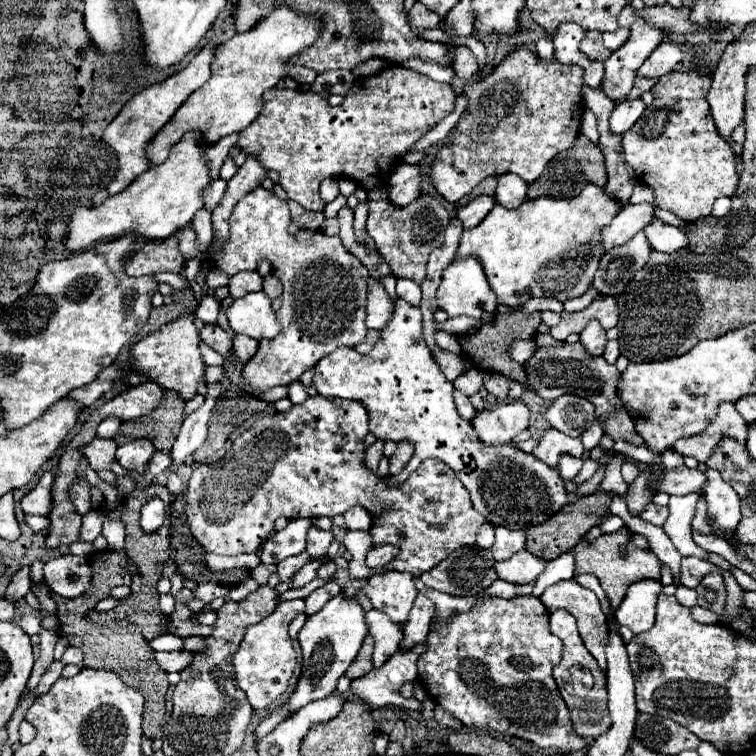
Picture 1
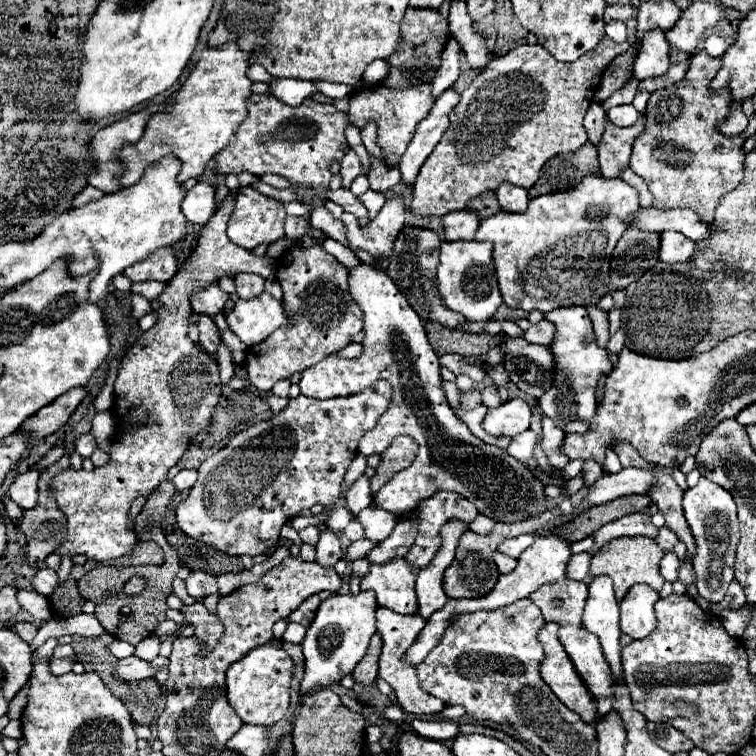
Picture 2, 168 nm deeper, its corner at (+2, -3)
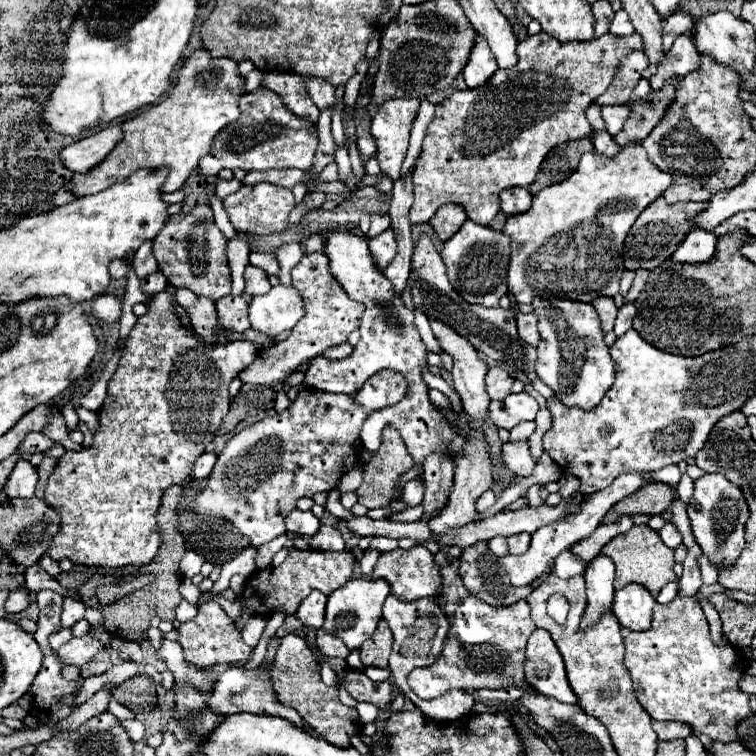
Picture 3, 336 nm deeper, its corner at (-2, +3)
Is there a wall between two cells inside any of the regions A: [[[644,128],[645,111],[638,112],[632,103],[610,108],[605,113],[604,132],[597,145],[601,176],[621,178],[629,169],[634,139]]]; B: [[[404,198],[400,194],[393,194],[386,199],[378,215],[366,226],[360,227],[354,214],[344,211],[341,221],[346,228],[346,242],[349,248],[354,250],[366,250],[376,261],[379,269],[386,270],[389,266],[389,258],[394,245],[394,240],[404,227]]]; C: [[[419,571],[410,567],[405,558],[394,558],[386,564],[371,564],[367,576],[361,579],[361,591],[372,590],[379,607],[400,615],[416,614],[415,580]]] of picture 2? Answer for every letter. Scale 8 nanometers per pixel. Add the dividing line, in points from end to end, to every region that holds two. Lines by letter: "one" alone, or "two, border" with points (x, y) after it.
A: two, border (640, 113), (637, 120), (629, 126), (615, 125), (605, 117)
B: one
C: one

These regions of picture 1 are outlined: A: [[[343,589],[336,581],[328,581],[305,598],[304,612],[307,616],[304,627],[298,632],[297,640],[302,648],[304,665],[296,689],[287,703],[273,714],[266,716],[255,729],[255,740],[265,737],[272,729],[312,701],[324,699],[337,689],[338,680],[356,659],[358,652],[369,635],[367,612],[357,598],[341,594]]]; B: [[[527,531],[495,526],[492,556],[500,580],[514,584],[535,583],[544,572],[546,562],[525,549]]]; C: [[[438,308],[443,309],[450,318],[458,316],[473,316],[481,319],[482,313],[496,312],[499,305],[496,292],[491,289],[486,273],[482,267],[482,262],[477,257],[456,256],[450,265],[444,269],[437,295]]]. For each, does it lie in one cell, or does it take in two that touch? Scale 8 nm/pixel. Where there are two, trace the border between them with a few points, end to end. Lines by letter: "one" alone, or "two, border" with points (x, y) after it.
A: two, border (340, 594), (332, 596), (316, 612), (306, 615)
B: two, border (524, 549), (515, 552), (508, 558), (495, 562)
C: one

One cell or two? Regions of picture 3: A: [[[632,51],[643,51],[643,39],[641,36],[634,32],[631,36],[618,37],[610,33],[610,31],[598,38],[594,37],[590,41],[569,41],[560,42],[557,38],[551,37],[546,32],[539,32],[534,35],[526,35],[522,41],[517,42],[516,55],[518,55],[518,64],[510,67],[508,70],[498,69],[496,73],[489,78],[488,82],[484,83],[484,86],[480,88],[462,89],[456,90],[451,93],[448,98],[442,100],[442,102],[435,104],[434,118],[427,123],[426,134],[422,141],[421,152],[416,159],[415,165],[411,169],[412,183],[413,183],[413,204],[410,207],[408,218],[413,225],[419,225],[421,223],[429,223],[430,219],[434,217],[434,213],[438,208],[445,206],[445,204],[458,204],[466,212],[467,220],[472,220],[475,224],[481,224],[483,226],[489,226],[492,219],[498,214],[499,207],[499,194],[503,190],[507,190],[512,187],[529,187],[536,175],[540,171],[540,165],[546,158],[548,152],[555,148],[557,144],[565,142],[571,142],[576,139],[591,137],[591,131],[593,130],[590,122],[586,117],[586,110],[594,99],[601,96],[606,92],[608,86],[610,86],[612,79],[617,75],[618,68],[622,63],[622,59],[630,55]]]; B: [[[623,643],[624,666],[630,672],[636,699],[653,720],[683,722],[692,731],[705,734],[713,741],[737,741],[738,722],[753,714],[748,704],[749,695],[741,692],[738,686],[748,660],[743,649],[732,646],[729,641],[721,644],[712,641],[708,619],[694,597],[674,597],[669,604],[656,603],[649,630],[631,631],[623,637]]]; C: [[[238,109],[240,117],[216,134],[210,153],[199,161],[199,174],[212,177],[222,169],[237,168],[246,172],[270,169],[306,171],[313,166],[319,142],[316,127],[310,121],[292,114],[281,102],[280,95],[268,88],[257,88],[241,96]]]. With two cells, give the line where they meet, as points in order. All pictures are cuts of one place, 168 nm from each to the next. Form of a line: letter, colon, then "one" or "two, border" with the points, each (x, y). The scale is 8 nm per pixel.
A: one
B: one
C: one

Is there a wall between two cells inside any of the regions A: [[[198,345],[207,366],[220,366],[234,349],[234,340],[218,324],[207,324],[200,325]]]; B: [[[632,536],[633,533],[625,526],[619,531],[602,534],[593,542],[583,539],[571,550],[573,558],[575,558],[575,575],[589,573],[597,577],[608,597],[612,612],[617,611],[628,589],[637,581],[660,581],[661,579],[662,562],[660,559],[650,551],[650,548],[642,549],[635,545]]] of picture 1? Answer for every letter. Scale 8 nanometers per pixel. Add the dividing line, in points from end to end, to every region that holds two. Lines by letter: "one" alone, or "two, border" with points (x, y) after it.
A: two, border (199, 338), (211, 348), (223, 358)
B: one

